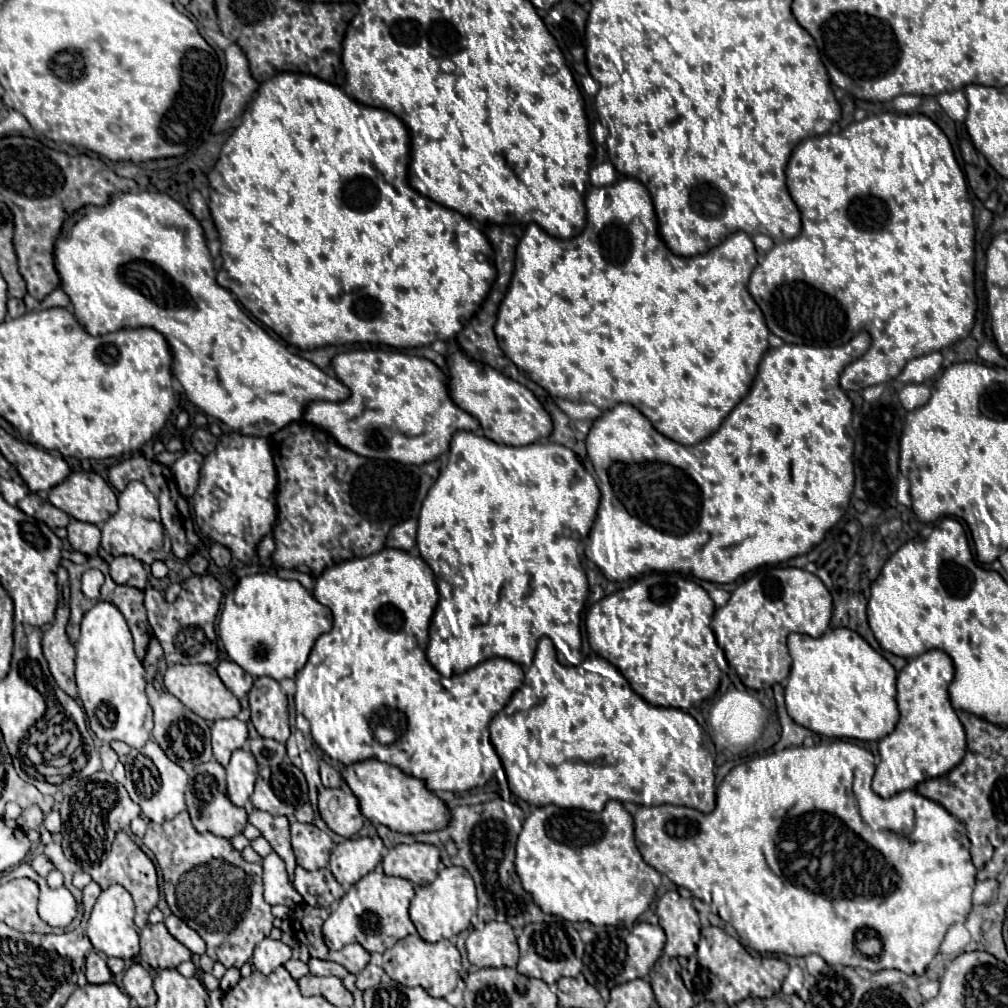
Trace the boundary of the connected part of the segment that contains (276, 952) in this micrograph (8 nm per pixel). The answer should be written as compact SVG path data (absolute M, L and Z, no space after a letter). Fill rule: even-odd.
M265 938L257 944L253 952L253 966L261 974L271 974L275 968L283 966L291 958L291 948L285 946L281 940Z

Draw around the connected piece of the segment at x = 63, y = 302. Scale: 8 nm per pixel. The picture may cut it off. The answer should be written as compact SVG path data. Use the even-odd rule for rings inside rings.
M57 288L53 294L49 294L49 296L47 296L47 298L41 302L41 306L43 306L43 308L55 308L55 306L71 308L71 302L69 302L67 294L65 294L61 288Z

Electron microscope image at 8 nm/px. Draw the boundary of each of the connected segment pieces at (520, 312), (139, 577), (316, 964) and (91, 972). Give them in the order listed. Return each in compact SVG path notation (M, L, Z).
M621 178L611 186L589 188L585 198L585 207L587 215L585 230L579 236L569 238L569 240L555 240L547 236L547 232L539 228L537 224L527 226L525 236L517 244L515 270L513 270L509 290L497 312L495 334L501 344L501 350L519 370L527 372L529 378L537 382L541 388L545 388L553 398L563 398L571 402L591 402L601 410L609 410L619 402L627 402L627 404L633 404L643 416L647 416L653 428L659 430L663 436L679 444L685 444L685 446L697 444L705 440L709 434L713 434L719 428L719 424L723 422L723 418L749 392L751 382L757 374L757 364L761 356L765 354L765 350L769 348L769 342L767 342L769 330L765 326L765 318L759 306L753 302L751 294L747 292L751 270L757 264L753 240L745 232L733 232L717 248L711 248L705 254L697 254L691 258L675 256L671 250L667 250L667 246L659 238L655 210L653 210L647 188L635 178Z
M133 556L113 558L113 562L109 564L109 574L113 576L113 580L117 580L117 584L133 584L133 588L141 590L149 586L149 574Z
M311 958L307 966L309 966L309 972L315 976L337 976L343 980L349 974L341 964L329 962L329 960L319 960L319 958Z
M91 952L87 956L87 964L85 964L85 976L89 984L107 984L111 982L111 970L105 964L105 958L101 958L97 952Z

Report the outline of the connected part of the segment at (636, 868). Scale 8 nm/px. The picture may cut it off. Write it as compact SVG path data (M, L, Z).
M615 800L607 802L603 812L567 810L553 804L535 808L525 818L523 830L517 838L515 870L523 888L545 914L561 916L569 922L591 922L595 926L633 926L653 902L661 882L661 874L643 862L635 846L631 814Z

